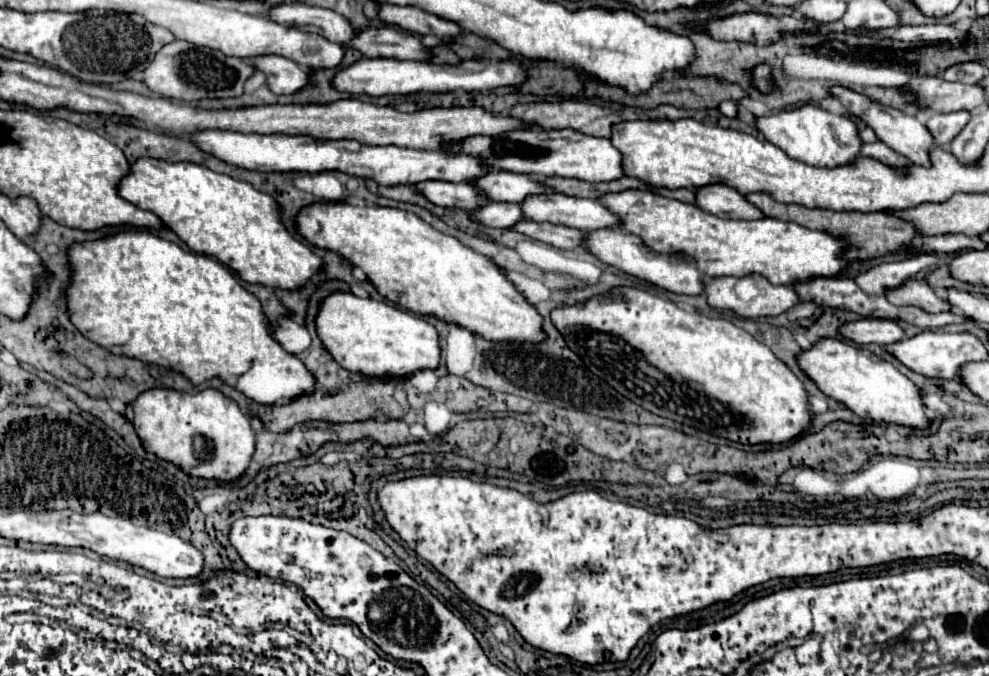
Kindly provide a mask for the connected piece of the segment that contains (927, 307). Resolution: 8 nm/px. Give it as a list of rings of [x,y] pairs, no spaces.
[[[907,281],[907,285],[903,285],[901,289],[889,291],[885,297],[889,299],[889,303],[893,303],[897,307],[913,305],[913,307],[919,307],[927,313],[951,311],[951,305],[947,301],[939,299],[935,295],[935,291],[927,285],[927,281]]]

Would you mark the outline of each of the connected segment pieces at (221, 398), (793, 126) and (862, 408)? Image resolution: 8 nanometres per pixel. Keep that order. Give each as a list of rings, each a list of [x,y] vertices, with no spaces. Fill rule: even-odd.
[[[153,387],[133,401],[133,427],[149,453],[175,463],[191,477],[233,481],[245,473],[255,451],[255,433],[233,399],[217,389],[195,395]]]
[[[803,105],[791,111],[779,111],[773,115],[757,117],[755,127],[767,141],[783,149],[791,159],[801,159],[803,163],[813,163],[819,167],[835,167],[841,163],[851,163],[857,159],[863,141],[857,137],[857,127],[849,117],[833,115],[819,109],[817,105]]]
[[[823,337],[797,355],[797,365],[819,387],[819,391],[835,401],[841,401],[847,409],[863,419],[877,423],[899,423],[919,429],[929,425],[929,419],[925,417],[925,405],[919,397],[919,387],[901,375],[891,363],[873,355],[869,349],[853,347],[843,339]]]

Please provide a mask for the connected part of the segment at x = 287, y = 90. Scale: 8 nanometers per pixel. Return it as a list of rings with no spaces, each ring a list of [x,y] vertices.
[[[265,55],[265,59],[253,59],[253,63],[257,71],[267,75],[267,85],[275,95],[293,95],[311,85],[311,75],[285,57]]]

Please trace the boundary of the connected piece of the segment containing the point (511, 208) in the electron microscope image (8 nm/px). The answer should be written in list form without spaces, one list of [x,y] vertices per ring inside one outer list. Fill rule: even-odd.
[[[489,203],[489,207],[481,207],[481,211],[471,213],[473,219],[481,221],[487,227],[513,227],[519,221],[523,221],[523,209],[517,203]]]

